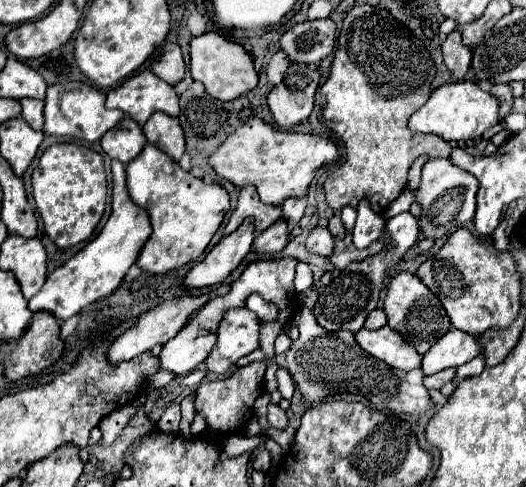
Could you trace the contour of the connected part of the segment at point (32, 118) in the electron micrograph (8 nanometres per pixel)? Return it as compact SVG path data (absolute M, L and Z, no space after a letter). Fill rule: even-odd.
M21 98L21 116L33 130L43 130L43 100L35 98Z

